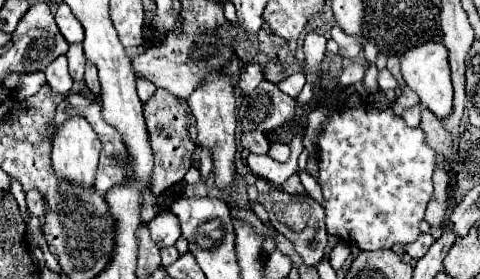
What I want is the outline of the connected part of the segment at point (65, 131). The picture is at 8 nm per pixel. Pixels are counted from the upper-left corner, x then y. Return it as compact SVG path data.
M70 118L60 126L58 134L52 142L52 162L54 172L60 178L60 182L70 182L80 188L94 188L96 170L98 170L98 154L100 154L100 140L96 138L96 132L84 118Z

